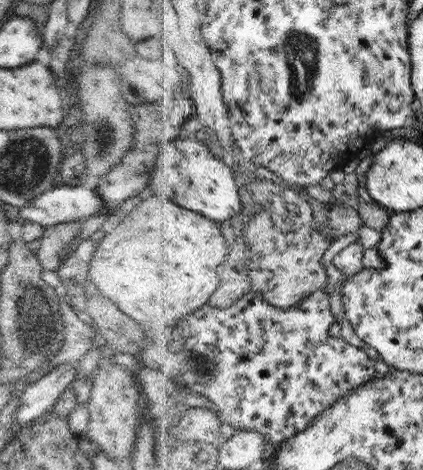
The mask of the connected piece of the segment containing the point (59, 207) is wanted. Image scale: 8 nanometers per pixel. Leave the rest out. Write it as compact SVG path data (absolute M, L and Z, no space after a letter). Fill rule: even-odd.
M56 183L53 191L45 192L31 203L27 203L21 211L21 221L37 222L43 228L60 223L78 221L79 223L87 221L91 217L98 216L103 211L103 200L95 194L95 189L85 188L85 186L71 186Z

